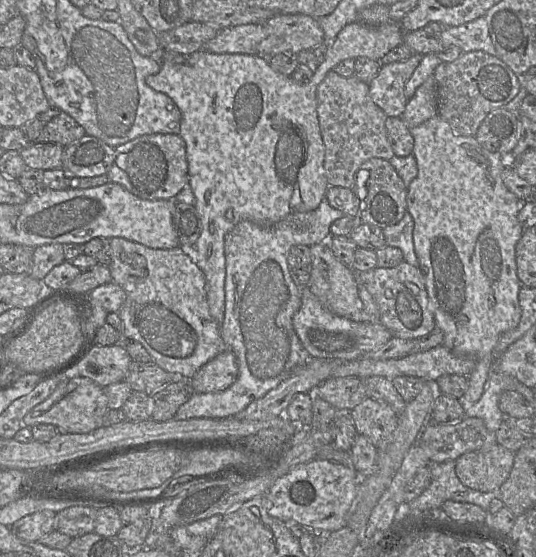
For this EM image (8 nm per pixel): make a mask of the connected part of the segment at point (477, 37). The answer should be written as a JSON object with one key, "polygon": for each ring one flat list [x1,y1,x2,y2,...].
{"polygon":[[479,17,460,26,451,26,441,34,443,47,458,46,463,53,484,51,497,56,485,17]]}

